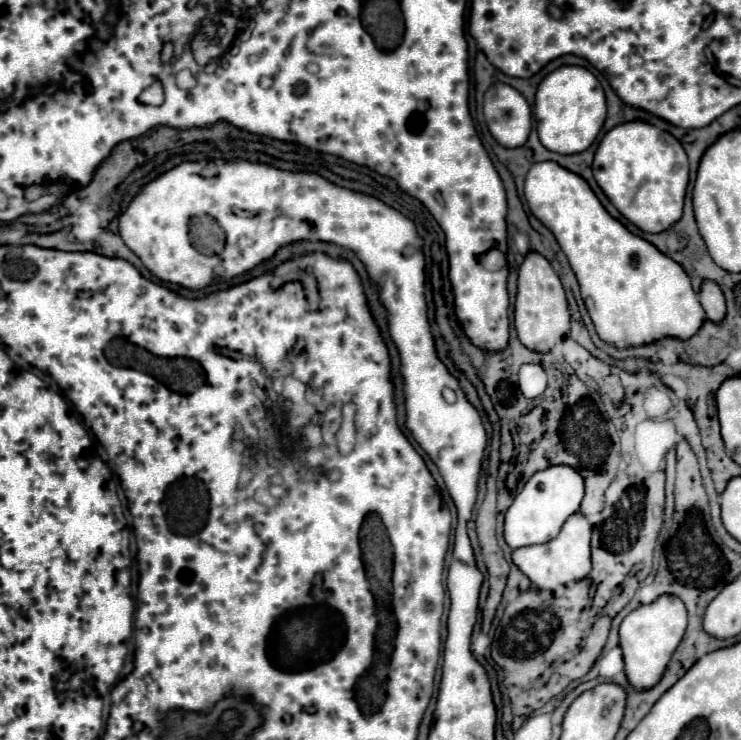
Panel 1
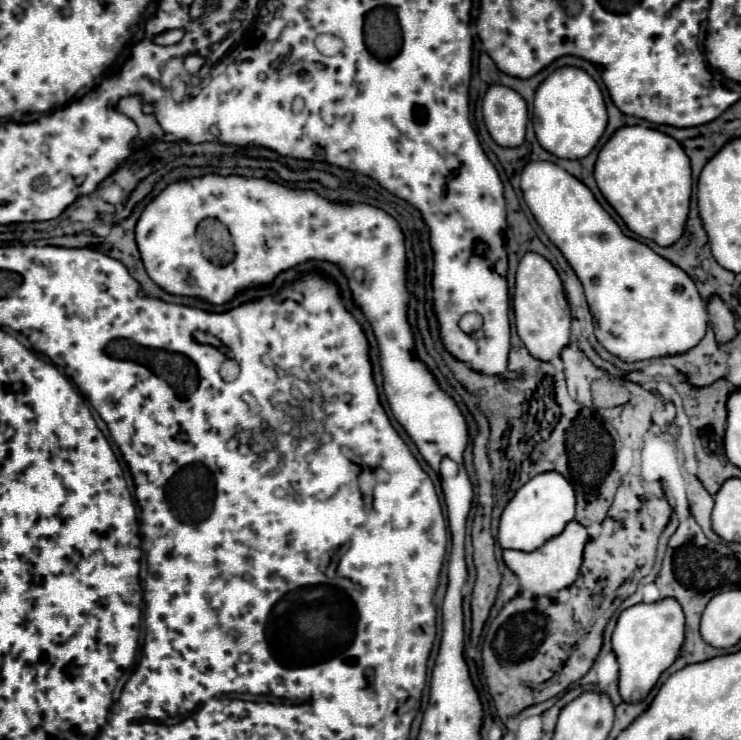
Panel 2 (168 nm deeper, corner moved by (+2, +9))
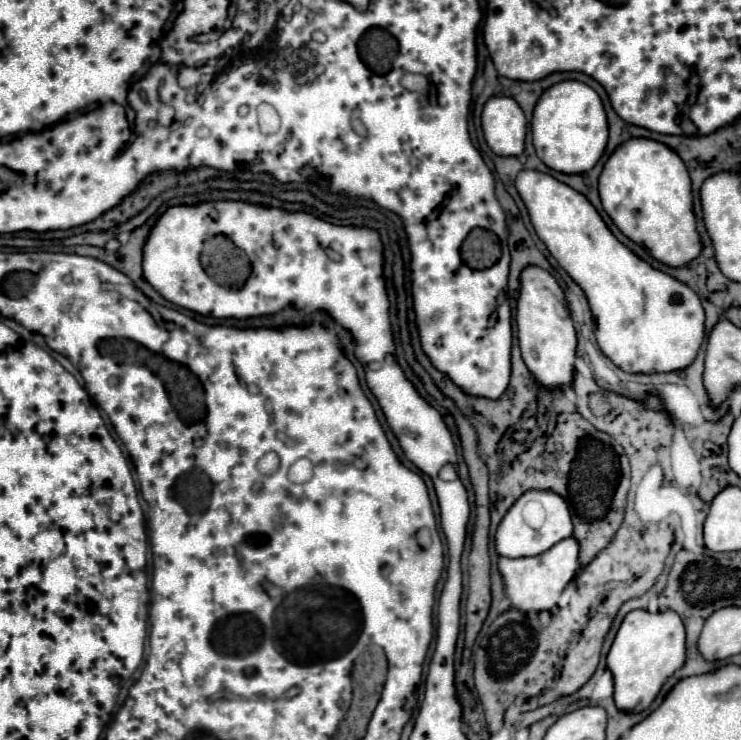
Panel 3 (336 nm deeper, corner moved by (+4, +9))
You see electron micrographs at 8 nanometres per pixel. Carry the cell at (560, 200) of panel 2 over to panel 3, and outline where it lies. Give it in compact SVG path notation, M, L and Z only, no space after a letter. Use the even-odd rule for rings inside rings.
M520 171L516 177L516 189L530 213L536 235L546 243L550 255L558 261L558 265L584 291L596 319L596 341L600 351L626 373L652 375L686 369L696 359L704 341L704 309L696 293L692 293L688 285L672 279L662 271L656 271L646 261L636 257L610 233L598 211L584 195L556 181L552 175L538 171Z

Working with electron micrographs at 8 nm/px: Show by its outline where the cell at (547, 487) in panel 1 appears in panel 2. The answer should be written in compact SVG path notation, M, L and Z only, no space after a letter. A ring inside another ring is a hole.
M540 473L532 477L504 507L500 517L498 543L502 549L534 551L544 545L550 537L558 535L568 521L574 519L574 487L560 473Z

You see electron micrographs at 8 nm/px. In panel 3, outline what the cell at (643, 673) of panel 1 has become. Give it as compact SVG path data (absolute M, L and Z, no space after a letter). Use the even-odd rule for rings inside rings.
M630 611L622 621L608 653L608 669L614 677L614 701L624 713L640 713L652 705L662 685L686 661L686 633L678 613Z

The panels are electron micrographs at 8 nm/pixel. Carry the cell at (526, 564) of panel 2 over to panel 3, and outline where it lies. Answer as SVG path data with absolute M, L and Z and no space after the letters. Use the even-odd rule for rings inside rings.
M570 537L556 543L550 551L536 557L520 557L520 559L500 557L498 571L504 579L504 593L512 601L512 607L524 613L530 613L530 611L540 613L540 611L550 611L552 607L556 607L560 595L564 593L568 583L574 579L578 565L580 565L578 541Z

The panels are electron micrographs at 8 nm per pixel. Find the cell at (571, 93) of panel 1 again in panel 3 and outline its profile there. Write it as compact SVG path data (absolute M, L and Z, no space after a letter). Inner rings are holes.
M562 81L542 93L532 115L536 155L554 171L566 175L588 173L604 155L608 121L598 93L580 81Z

